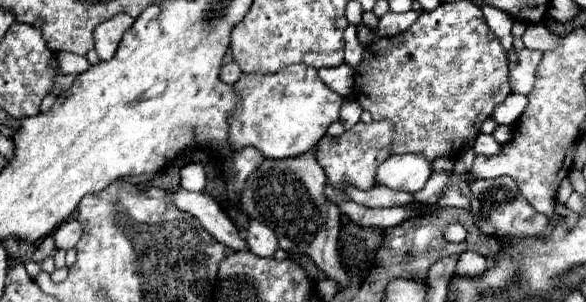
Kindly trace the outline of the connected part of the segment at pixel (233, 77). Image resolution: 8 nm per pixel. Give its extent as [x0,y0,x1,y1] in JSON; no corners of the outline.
[220,62,242,84]

